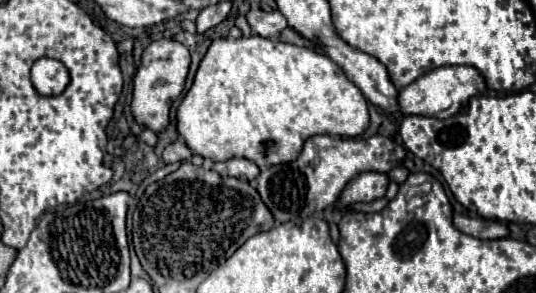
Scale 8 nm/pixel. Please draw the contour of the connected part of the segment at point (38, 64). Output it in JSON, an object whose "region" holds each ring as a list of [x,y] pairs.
{"region":[[[41,57],[31,67],[31,83],[39,95],[53,97],[61,95],[69,85],[71,77],[67,67],[51,57]]]}

